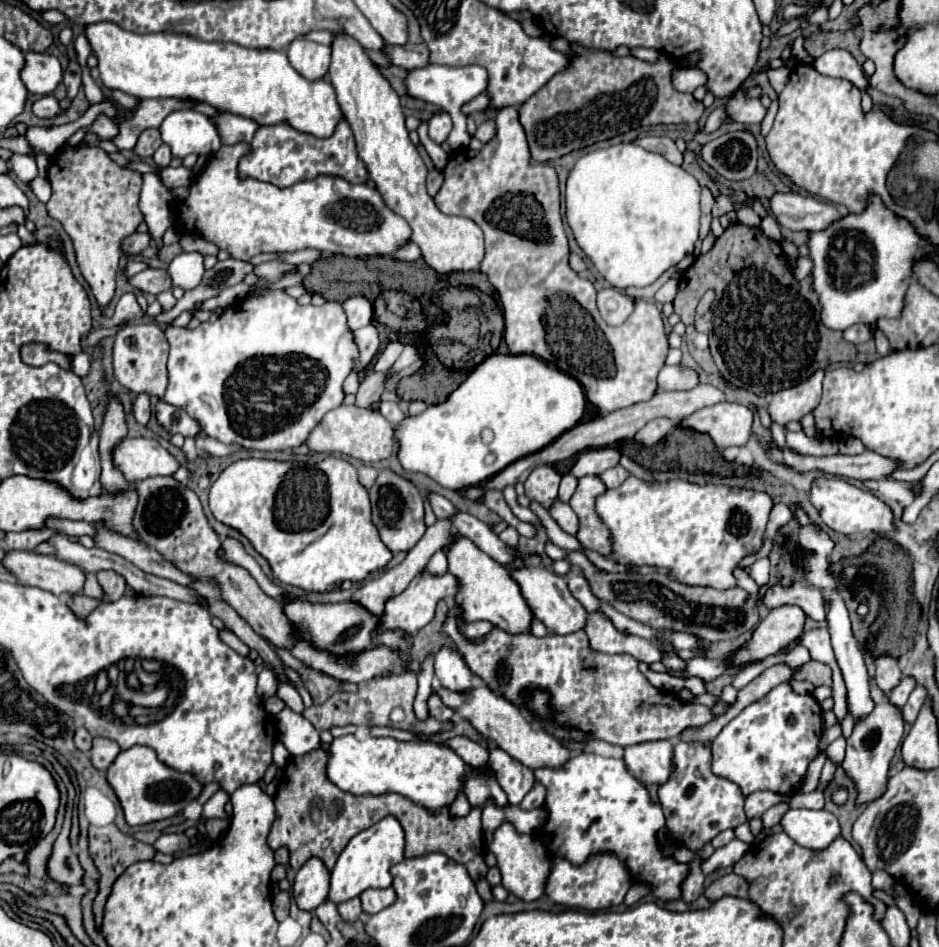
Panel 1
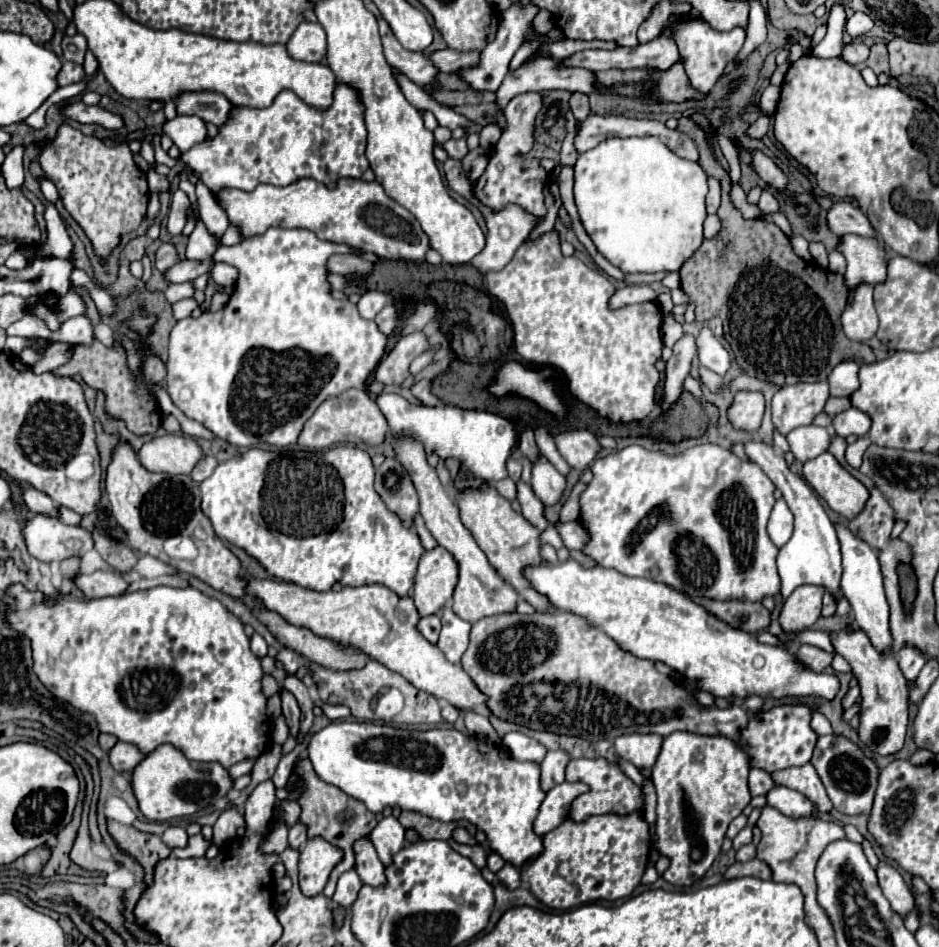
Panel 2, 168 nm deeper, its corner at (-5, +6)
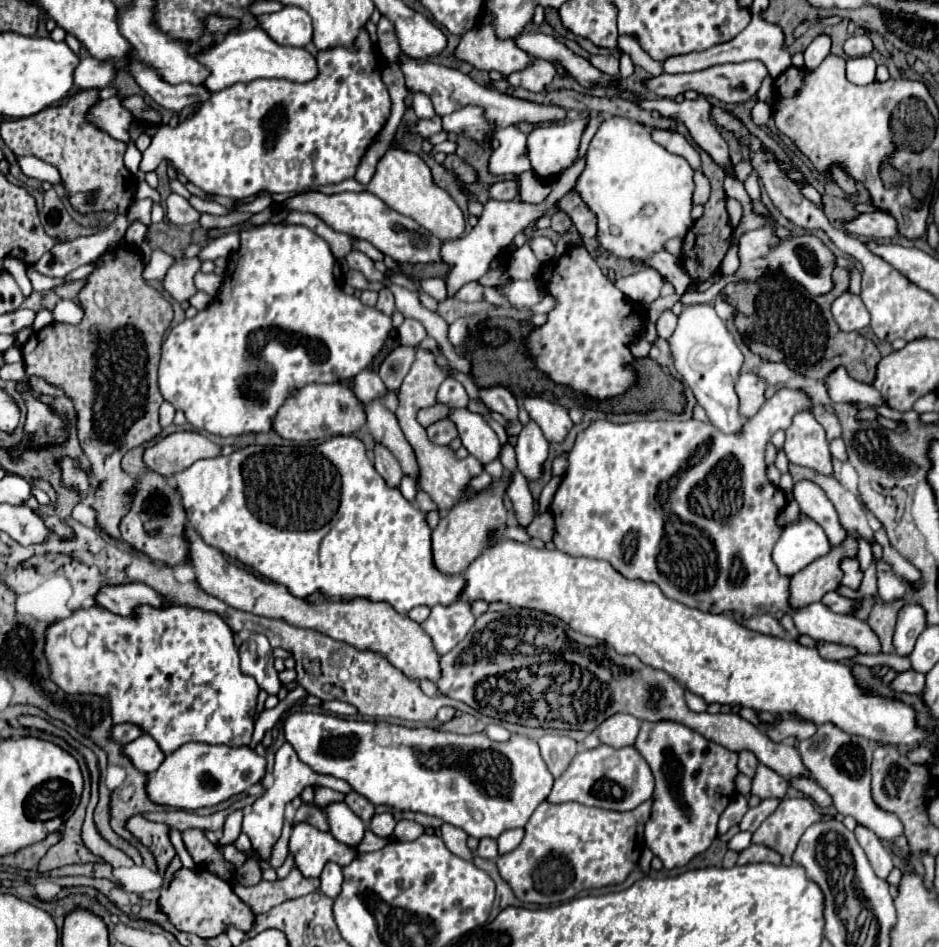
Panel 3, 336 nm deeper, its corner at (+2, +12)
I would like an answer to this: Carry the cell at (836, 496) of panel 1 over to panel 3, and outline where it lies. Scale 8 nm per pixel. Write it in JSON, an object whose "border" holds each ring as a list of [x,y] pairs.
{"border":[[[801,410],[795,414],[793,424],[787,428],[785,454],[789,462],[813,468],[825,476],[831,474],[829,442],[823,426],[815,420],[813,412]]]}

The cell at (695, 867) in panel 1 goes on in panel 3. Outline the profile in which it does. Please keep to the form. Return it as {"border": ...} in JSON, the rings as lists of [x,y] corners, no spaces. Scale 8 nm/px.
{"border":[[[643,720],[635,748],[655,776],[655,802],[651,818],[645,824],[645,842],[667,870],[685,866],[717,838],[717,820],[735,794],[735,776],[739,774],[737,752],[671,720]]]}

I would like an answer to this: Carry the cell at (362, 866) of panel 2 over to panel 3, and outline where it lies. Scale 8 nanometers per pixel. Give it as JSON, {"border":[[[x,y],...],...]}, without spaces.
{"border":[[[331,802],[325,806],[325,816],[329,820],[331,834],[347,844],[347,846],[357,846],[363,838],[365,832],[365,822],[355,816],[355,812],[345,804],[345,802]]]}

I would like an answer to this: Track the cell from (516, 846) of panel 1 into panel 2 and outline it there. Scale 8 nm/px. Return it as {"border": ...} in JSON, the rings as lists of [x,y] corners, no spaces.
{"border":[[[342,720],[328,724],[312,736],[308,756],[316,774],[324,782],[338,786],[356,800],[362,800],[370,812],[382,812],[386,806],[400,806],[402,810],[414,810],[442,822],[468,820],[476,824],[478,830],[486,832],[486,844],[514,868],[522,868],[526,858],[534,858],[534,854],[542,850],[542,836],[532,830],[538,806],[546,796],[540,790],[540,766],[510,758],[502,746],[486,744],[454,728],[408,732],[392,726]]]}

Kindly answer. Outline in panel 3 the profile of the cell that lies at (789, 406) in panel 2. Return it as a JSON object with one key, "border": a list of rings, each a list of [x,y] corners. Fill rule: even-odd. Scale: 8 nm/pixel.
{"border":[[[781,388],[755,416],[745,420],[739,434],[723,434],[715,426],[693,418],[683,422],[637,420],[627,424],[593,420],[577,434],[567,458],[567,472],[549,506],[555,518],[555,548],[569,556],[607,560],[625,578],[653,582],[667,598],[703,612],[739,612],[743,618],[783,612],[793,618],[801,634],[823,642],[853,646],[861,654],[877,654],[879,640],[867,622],[855,616],[835,614],[823,602],[793,608],[789,604],[791,578],[779,574],[771,560],[773,546],[783,532],[781,526],[777,526],[777,516],[787,500],[785,492],[767,480],[765,446],[779,428],[789,428],[791,418],[801,410],[811,410],[809,396],[801,390]],[[677,520],[697,528],[681,528]]]}

